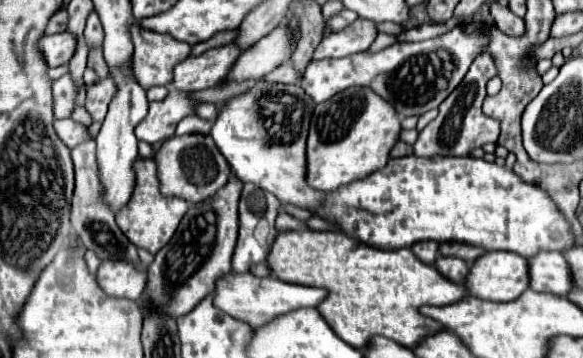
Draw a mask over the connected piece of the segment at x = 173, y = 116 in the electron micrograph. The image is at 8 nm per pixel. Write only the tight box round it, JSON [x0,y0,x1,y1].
[135,89,193,143]

